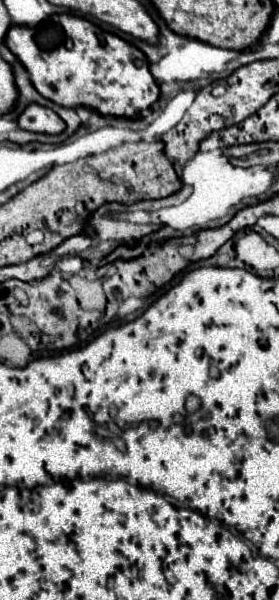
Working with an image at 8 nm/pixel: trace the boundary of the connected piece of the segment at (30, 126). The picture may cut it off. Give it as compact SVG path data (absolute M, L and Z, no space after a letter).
M27 106L17 122L23 130L29 132L61 134L65 130L65 122L51 108L45 106Z

